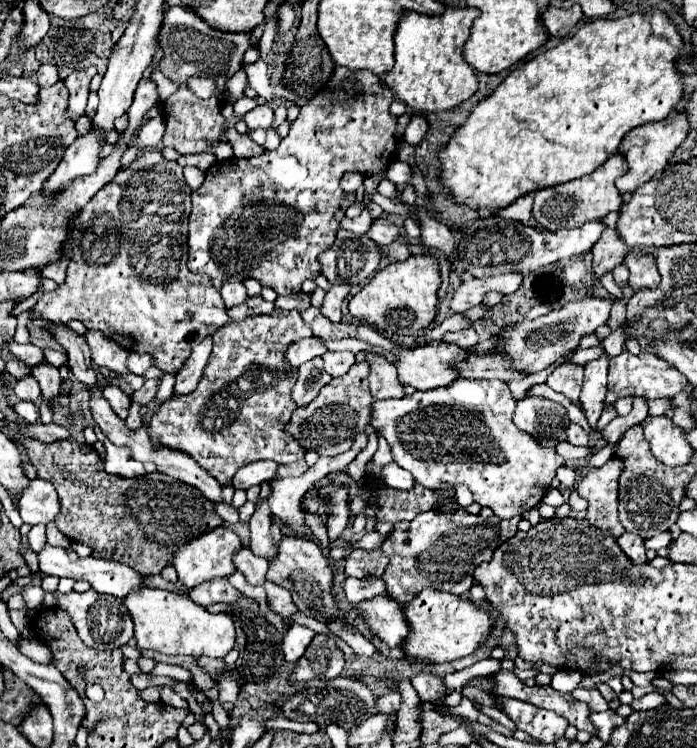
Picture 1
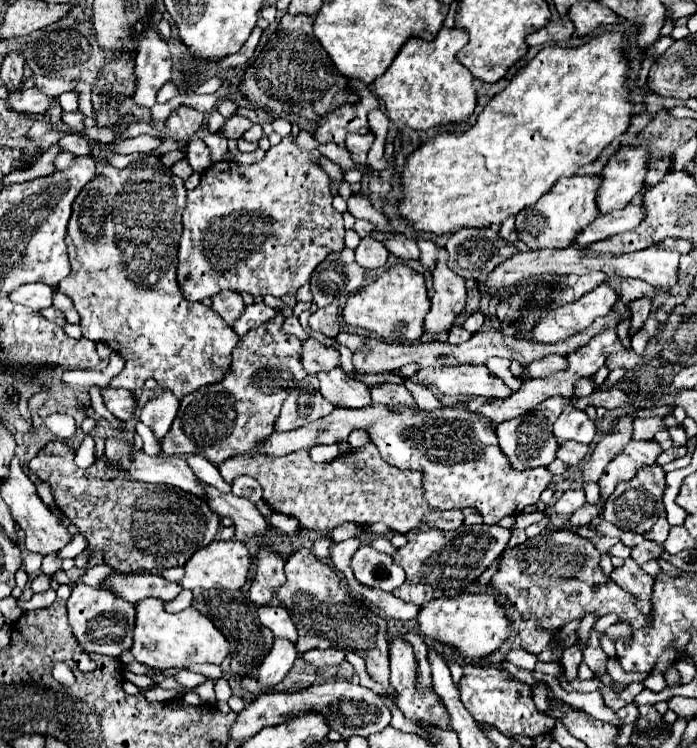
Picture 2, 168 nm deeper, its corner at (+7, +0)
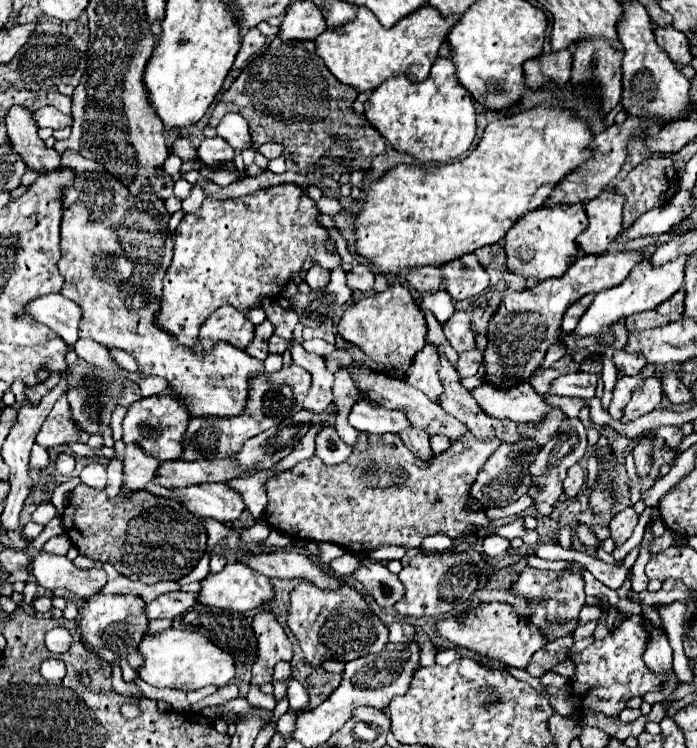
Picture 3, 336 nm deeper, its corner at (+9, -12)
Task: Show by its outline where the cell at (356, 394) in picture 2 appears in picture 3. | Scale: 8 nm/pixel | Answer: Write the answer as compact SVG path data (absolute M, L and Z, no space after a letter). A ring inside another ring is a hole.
M357 400L349 412L349 424L359 432L371 434L397 434L401 428L409 426L407 416L401 410L389 410L385 406L373 406L371 400Z

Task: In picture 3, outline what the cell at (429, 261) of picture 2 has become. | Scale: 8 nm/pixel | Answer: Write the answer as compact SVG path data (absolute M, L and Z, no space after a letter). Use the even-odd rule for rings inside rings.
M443 288L437 290L437 292L431 292L431 294L427 294L427 296L423 296L421 306L423 306L425 310L431 310L441 324L447 322L447 320L451 318L451 314L455 312L453 300L451 300L451 296L449 296Z

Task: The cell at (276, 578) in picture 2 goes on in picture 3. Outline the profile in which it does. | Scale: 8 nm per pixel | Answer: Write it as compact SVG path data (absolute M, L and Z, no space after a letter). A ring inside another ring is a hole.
M261 610L253 616L253 630L259 642L259 650L257 650L257 662L253 664L251 684L259 686L271 680L273 666L279 660L293 658L293 646L283 626L277 622L275 614L269 610Z

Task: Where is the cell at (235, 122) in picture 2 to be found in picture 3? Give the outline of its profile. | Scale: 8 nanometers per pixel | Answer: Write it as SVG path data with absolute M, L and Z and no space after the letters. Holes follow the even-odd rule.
M215 136L215 138L205 138L197 150L199 158L203 160L203 164L207 166L217 166L217 164L225 164L229 160L233 160L235 152L229 146L227 140Z

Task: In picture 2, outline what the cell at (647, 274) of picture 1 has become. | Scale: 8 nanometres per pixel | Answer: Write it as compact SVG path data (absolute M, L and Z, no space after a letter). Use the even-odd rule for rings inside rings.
M647 298L643 300L637 300L637 302L631 302L631 322L629 322L629 336L635 336L647 322L649 318L649 312L651 312L651 302Z

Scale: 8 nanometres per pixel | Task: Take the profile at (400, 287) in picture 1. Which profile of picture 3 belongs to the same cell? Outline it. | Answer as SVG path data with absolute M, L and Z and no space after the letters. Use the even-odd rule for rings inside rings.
M395 284L389 286L385 292L379 292L375 296L363 298L357 304L353 304L339 322L339 334L347 342L359 346L375 362L385 364L387 370L405 374L415 354L425 346L427 324L415 298L411 296L411 290L401 284Z

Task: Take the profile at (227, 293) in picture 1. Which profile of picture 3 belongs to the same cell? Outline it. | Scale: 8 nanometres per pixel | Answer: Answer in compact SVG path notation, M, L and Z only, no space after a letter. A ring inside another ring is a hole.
M223 306L215 310L201 326L199 340L205 352L209 352L209 348L213 348L213 344L219 340L225 340L237 348L245 348L253 340L253 330L255 326L245 314L237 312L233 306Z

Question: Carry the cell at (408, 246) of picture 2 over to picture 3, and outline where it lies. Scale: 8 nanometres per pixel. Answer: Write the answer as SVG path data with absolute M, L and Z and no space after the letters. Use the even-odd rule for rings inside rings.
M435 266L411 268L407 282L423 296L425 292L433 292L433 290L441 288L441 270Z

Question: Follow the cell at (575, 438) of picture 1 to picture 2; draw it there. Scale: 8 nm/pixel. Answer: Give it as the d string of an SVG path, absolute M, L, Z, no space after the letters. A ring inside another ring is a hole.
M565 444L563 448L557 450L557 458L563 460L567 466L575 468L587 456L587 452L589 452L589 448L583 444Z

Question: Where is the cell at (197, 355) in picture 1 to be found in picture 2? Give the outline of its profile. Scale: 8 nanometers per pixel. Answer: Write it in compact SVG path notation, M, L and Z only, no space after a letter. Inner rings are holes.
M163 390L161 396L149 400L143 406L139 420L145 426L149 426L153 430L157 442L161 442L177 416L177 408L179 408L179 400L175 400L175 396L171 396L171 392Z

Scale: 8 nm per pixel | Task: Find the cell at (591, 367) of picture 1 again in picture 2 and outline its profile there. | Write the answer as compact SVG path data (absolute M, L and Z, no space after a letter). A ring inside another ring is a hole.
M567 406L563 410L563 414L559 416L559 420L555 422L553 434L555 434L555 440L559 446L569 440L575 440L581 444L591 444L595 438L595 422L591 422L585 412Z

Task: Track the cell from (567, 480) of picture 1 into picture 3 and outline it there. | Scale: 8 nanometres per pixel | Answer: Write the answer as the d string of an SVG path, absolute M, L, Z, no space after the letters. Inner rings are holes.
M577 524L575 534L577 534L579 542L581 542L589 552L593 552L593 554L595 554L595 552L597 552L597 548L601 546L601 540L595 536L593 528L591 528L591 526L587 526L587 524Z

